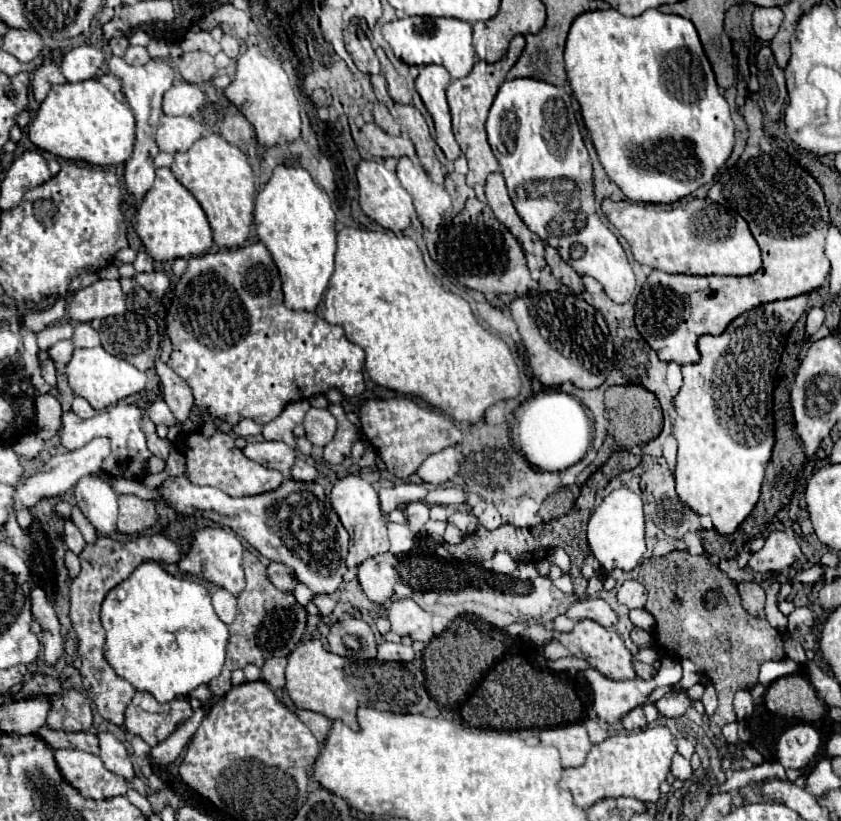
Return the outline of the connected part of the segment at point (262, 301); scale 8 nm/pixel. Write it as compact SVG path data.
M261 242L193 256L173 290L165 324L165 332L173 344L167 364L189 382L195 406L207 408L213 416L231 426L241 418L251 418L265 426L275 420L287 404L307 400L315 394L325 394L329 388L341 390L347 398L361 396L365 390L363 348L349 342L341 326L327 324L319 314L285 308L277 266Z

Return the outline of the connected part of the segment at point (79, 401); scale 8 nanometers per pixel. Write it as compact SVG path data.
M75 396L75 400L73 400L73 412L77 414L77 416L81 416L81 418L93 418L97 412L91 408L91 404L85 400L85 398L81 398L81 396Z

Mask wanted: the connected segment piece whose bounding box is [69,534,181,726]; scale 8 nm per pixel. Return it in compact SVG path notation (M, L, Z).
M99 534L93 544L87 544L85 550L79 554L81 560L81 572L77 578L71 580L69 586L69 596L71 596L71 622L77 632L77 656L81 658L81 678L83 678L83 688L87 696L97 706L97 712L111 724L121 726L125 720L125 710L135 694L133 686L119 678L115 670L107 664L103 656L103 644L105 644L105 630L99 620L99 610L101 602L107 596L111 588L115 588L119 582L123 582L141 562L145 560L155 560L155 562L167 562L175 564L181 558L181 546L177 542L165 538L163 534L141 534L141 536L131 536L129 540L111 540L109 536Z

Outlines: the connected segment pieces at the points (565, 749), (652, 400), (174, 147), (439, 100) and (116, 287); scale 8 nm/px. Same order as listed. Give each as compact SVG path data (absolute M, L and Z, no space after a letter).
M569 724L559 728L547 728L539 732L539 742L555 746L561 754L561 764L565 768L575 768L585 762L591 742L583 724Z
M609 386L605 390L605 408L609 412L609 422L613 426L613 438L619 448L639 446L641 442L653 440L663 426L663 414L655 394L643 386Z
M161 116L157 128L157 146L161 152L183 152L189 150L195 140L203 136L203 126L193 118Z
M431 64L431 66L419 66L419 76L415 80L415 86L425 108L433 116L435 140L439 148L445 152L447 160L455 160L461 156L461 150L451 132L451 112L445 98L449 82L451 76L447 74L447 70L443 70L443 66Z
M97 280L95 284L75 292L67 304L67 314L75 322L91 322L93 318L107 318L123 312L125 312L125 296L121 292L119 280Z

